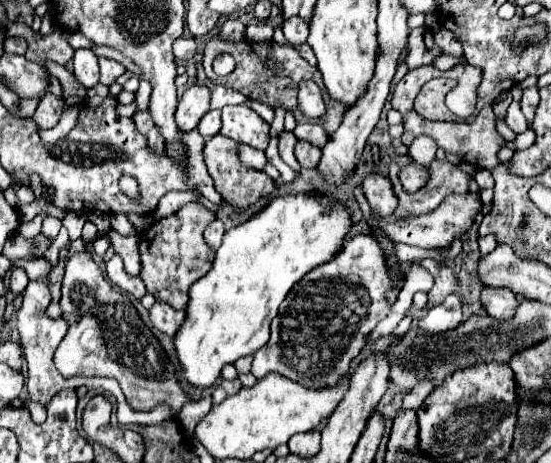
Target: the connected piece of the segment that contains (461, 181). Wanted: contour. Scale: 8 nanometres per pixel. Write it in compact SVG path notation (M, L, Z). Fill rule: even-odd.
M409 155L395 157L391 161L391 165L389 165L389 179L393 181L393 189L395 189L397 197L399 197L399 207L397 207L395 215L401 217L401 219L407 217L407 215L423 215L423 213L435 211L443 203L443 199L449 197L449 195L455 195L455 193L463 193L465 195L465 193L469 193L469 179L471 179L471 175L465 173L465 171L461 171L459 167L451 165L451 163L441 163L437 159L429 165L429 181L417 193L407 193L403 189L403 185L401 185L401 179L399 179L399 171L403 167L407 167L407 165L411 165L411 157Z

